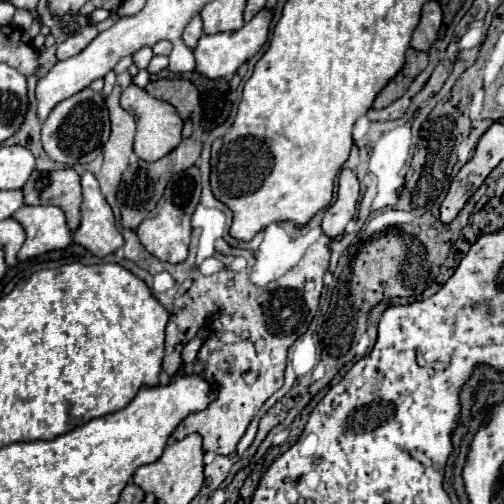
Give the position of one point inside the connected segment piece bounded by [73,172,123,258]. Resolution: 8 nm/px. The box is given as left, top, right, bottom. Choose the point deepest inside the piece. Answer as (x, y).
(97, 232)

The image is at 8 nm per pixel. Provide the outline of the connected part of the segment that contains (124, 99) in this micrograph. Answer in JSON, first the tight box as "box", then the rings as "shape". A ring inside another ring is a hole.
{"box":[121,84,183,162],"shape":[[[131,84],[129,88],[125,88],[121,92],[121,108],[131,112],[135,116],[135,122],[137,122],[137,134],[135,134],[135,142],[133,142],[133,150],[135,150],[137,158],[141,158],[145,162],[155,162],[179,146],[183,120],[171,104],[155,100],[143,88]]]}

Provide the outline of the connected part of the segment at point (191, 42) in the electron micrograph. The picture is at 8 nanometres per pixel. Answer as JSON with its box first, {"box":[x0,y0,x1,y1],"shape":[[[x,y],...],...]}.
{"box":[183,16,203,50],"shape":[[[195,16],[195,18],[185,26],[185,30],[183,30],[183,42],[185,42],[185,46],[193,50],[195,44],[197,44],[197,40],[201,38],[201,34],[203,34],[203,22],[201,22],[199,16]]]}

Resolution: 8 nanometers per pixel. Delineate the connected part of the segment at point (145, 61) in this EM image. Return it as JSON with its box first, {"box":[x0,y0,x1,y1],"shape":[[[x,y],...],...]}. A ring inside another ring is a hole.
{"box":[133,48,153,70],"shape":[[[141,48],[137,54],[133,54],[133,60],[135,60],[137,68],[145,68],[145,70],[147,70],[147,66],[149,66],[151,58],[153,58],[151,48]]]}

